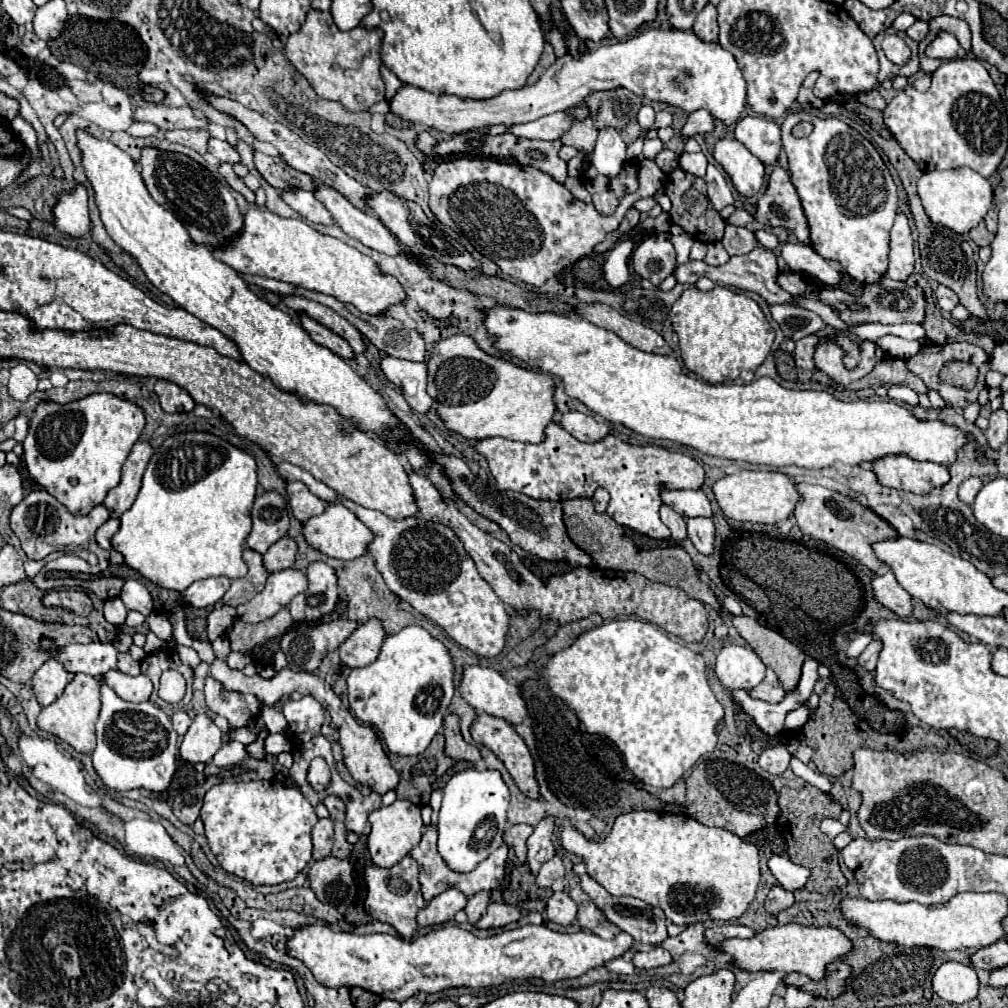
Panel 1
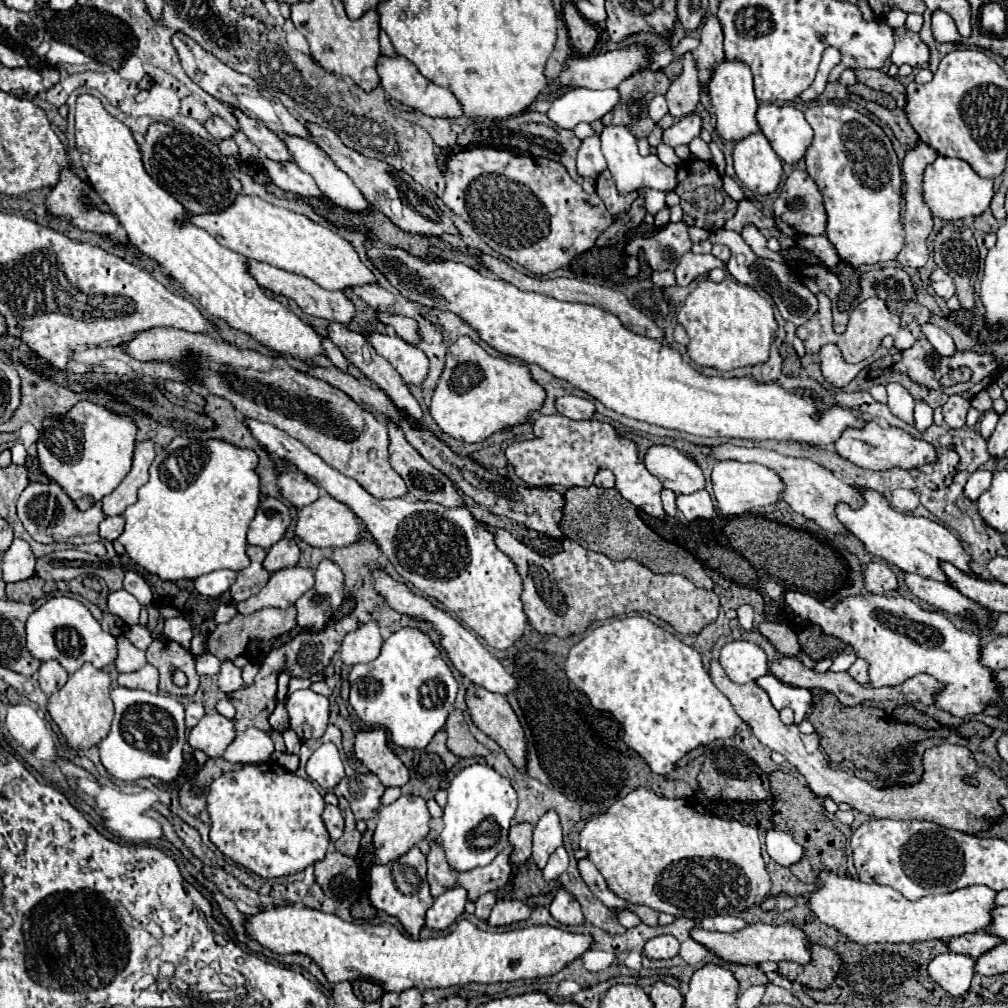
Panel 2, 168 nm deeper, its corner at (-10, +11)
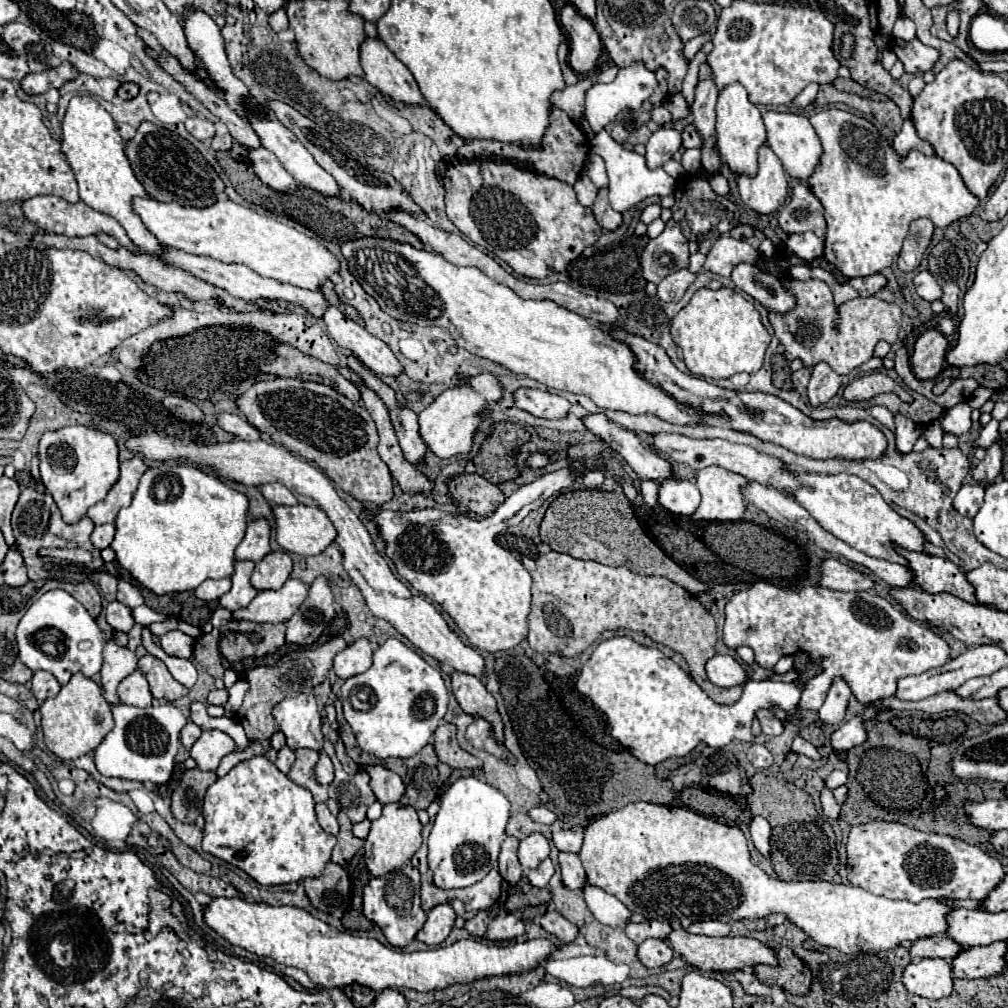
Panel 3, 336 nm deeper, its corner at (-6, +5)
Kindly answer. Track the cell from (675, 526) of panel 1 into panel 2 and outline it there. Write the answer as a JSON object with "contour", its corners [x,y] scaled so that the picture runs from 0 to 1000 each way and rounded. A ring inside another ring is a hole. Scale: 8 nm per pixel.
{"contour":[[[657,486],[657,502],[659,502],[659,506],[661,506],[661,510],[663,512],[667,512],[667,514],[671,514],[673,512],[673,504],[671,504],[671,490],[667,488],[667,486]]]}

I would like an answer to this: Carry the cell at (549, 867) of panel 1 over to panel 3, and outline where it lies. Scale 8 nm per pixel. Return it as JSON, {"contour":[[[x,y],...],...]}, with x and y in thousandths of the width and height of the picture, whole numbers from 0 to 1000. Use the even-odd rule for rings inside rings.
{"contour":[[[542,851],[534,861],[530,861],[530,863],[524,865],[526,877],[528,877],[528,879],[534,879],[534,881],[544,879],[544,875],[546,875],[548,869],[550,869],[550,857],[548,857],[546,851]]]}

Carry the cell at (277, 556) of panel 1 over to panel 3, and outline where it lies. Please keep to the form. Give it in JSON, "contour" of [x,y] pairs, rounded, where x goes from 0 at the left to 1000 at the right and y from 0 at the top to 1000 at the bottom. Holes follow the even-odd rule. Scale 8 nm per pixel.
{"contour":[[[284,548],[264,550],[252,563],[250,581],[254,585],[276,585],[290,567],[290,554]]]}

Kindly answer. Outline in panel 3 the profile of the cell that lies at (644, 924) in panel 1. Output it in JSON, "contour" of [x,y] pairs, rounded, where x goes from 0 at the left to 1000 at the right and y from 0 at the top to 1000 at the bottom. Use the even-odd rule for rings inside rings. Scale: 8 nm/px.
{"contour":[[[556,845],[556,863],[558,863],[560,877],[569,885],[577,885],[577,879],[581,879],[583,871],[581,871],[581,865],[577,861],[573,847]]]}

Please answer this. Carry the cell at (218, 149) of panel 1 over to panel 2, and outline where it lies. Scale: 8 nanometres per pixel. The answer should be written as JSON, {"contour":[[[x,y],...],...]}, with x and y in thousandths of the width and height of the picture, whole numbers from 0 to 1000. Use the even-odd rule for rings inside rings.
{"contour":[[[216,115],[206,117],[206,119],[202,121],[202,127],[204,127],[212,137],[216,137],[216,139],[222,139],[224,135],[232,135],[232,127],[230,127],[226,121],[222,121],[220,117],[216,117]]]}

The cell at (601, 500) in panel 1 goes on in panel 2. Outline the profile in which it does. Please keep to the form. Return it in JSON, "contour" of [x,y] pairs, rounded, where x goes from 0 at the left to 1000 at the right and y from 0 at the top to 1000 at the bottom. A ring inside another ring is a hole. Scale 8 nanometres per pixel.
{"contour":[[[593,466],[593,470],[589,472],[589,480],[597,482],[597,484],[607,484],[609,482],[609,470],[605,466]]]}

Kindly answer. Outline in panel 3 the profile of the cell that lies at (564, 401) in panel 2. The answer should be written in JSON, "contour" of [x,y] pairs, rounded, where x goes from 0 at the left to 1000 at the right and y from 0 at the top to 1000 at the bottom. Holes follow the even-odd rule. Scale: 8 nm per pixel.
{"contour":[[[516,385],[512,389],[512,403],[534,415],[552,415],[552,417],[562,415],[567,405],[567,401],[554,391],[524,385]]]}

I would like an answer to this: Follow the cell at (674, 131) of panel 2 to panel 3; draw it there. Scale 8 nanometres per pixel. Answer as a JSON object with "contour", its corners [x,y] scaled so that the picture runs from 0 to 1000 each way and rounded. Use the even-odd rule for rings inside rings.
{"contour":[[[655,127],[649,131],[641,143],[641,163],[643,167],[653,167],[661,159],[667,157],[669,151],[673,151],[677,145],[677,131],[673,127]]]}

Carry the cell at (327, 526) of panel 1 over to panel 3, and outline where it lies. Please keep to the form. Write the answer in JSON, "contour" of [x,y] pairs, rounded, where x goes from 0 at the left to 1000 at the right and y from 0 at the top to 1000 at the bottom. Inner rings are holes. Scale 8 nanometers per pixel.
{"contour":[[[302,500],[270,502],[270,508],[274,512],[274,536],[286,548],[313,552],[335,532],[319,504],[308,504]]]}

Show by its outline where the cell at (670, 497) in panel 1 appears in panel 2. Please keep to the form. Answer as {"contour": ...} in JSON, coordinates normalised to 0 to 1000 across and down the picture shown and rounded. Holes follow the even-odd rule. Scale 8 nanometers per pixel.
{"contour":[[[645,442],[639,450],[639,462],[669,490],[685,490],[698,484],[698,472],[690,458],[667,442]]]}

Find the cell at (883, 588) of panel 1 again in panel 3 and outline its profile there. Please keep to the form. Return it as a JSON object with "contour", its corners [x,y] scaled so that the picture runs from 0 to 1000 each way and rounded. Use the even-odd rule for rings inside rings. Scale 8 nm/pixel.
{"contour":[[[827,554],[815,558],[815,575],[813,579],[823,585],[833,585],[833,587],[851,587],[851,585],[865,585],[867,575],[841,560],[835,560]]]}

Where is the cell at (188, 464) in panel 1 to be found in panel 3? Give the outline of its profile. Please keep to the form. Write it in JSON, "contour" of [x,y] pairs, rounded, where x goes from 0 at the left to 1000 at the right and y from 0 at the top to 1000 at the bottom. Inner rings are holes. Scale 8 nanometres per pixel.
{"contour":[[[169,456],[157,464],[147,464],[143,468],[131,500],[117,508],[115,532],[109,542],[115,546],[115,556],[119,558],[119,562],[123,562],[141,581],[145,581],[153,589],[192,585],[206,573],[228,573],[228,569],[232,569],[232,546],[242,534],[244,510],[244,490],[224,482],[216,472],[202,468],[194,460],[175,460],[173,456]],[[157,478],[163,478],[167,486],[167,494],[163,498],[159,498],[153,490],[153,482]]]}

